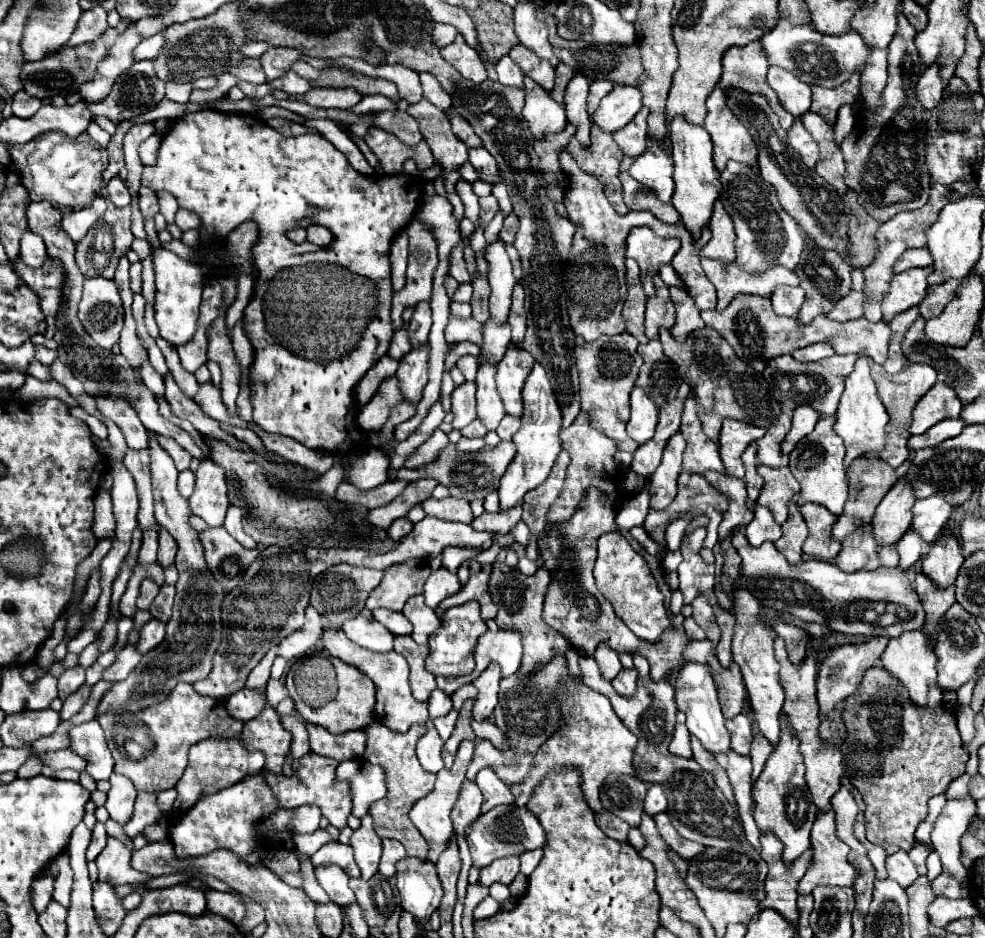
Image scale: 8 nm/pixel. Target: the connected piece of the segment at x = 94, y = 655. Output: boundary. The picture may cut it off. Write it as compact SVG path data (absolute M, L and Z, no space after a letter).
M100 637L80 653L80 661L78 663L84 665L84 667L90 667L98 659L98 655L100 655L100 649L98 647L100 647Z

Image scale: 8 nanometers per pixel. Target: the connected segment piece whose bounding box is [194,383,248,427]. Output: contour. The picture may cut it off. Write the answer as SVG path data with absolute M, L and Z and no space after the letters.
M204 383L200 385L200 391L196 393L194 401L200 405L200 409L212 417L212 419L218 419L218 421L226 421L230 425L236 425L236 427L248 427L248 423L244 423L238 415L228 415L226 413L226 407L222 403L222 397L220 397L220 389L216 389L212 383Z

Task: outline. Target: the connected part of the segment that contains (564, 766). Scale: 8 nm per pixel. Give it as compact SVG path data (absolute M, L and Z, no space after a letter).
M568 679L568 687L560 691L564 697L564 727L540 747L534 759L534 771L528 773L526 781L520 785L512 785L512 793L516 797L516 805L526 805L532 799L534 787L542 783L548 773L562 773L562 771L578 771L580 773L580 789L584 793L584 801L592 813L600 813L602 805L596 805L596 791L604 781L604 771L620 771L624 775L638 777L638 769L634 767L634 747L636 735L632 735L624 723L616 717L610 707L610 701L592 691L590 687L580 687L580 683Z

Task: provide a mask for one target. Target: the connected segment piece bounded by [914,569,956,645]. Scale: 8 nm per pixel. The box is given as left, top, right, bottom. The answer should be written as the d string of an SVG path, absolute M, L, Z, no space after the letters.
M920 569L916 573L914 579L914 589L920 597L920 603L926 611L926 619L922 625L922 631L926 633L926 639L930 645L936 643L936 625L938 619L956 603L954 599L954 585L944 589L944 591L936 591L936 587L932 587L932 583L928 583L928 579L924 579L924 575L920 575Z

